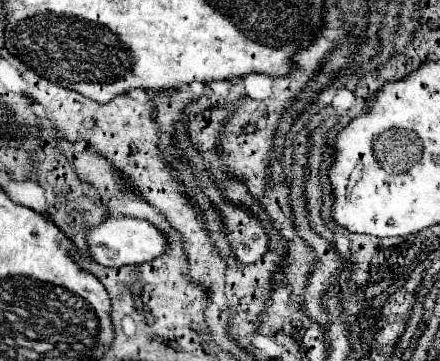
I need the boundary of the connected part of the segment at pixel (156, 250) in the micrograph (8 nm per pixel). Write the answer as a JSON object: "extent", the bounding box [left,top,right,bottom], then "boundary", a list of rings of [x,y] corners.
{"extent":[86,215,168,267],"boundary":[[[108,215],[106,219],[102,219],[100,223],[96,223],[94,227],[90,227],[86,231],[86,247],[88,247],[88,255],[104,265],[104,267],[120,267],[120,265],[136,265],[136,263],[146,263],[152,261],[156,257],[162,255],[162,251],[166,251],[168,241],[166,237],[150,223],[142,221],[142,219],[134,219],[134,217],[112,217]]]}

